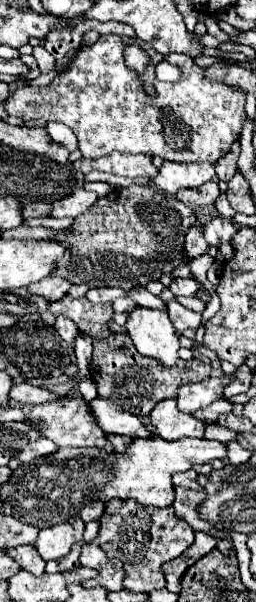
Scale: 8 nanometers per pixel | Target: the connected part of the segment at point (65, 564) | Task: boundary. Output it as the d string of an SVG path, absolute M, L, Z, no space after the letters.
M75 543L75 547L71 547L71 553L61 557L61 559L55 559L55 561L49 561L47 563L47 573L63 573L63 571L71 571L75 567L79 567L79 555L81 555L81 543Z

